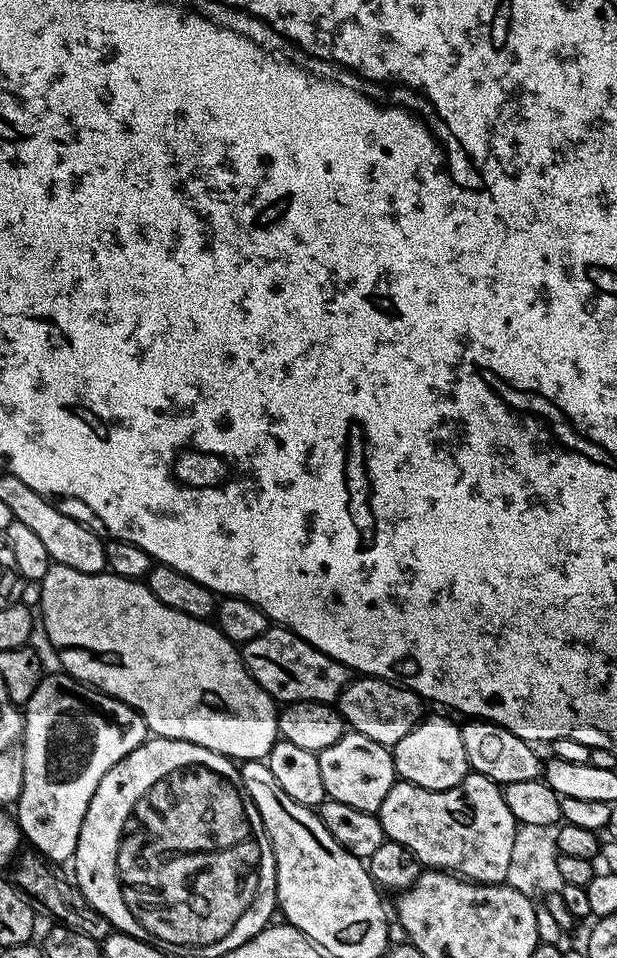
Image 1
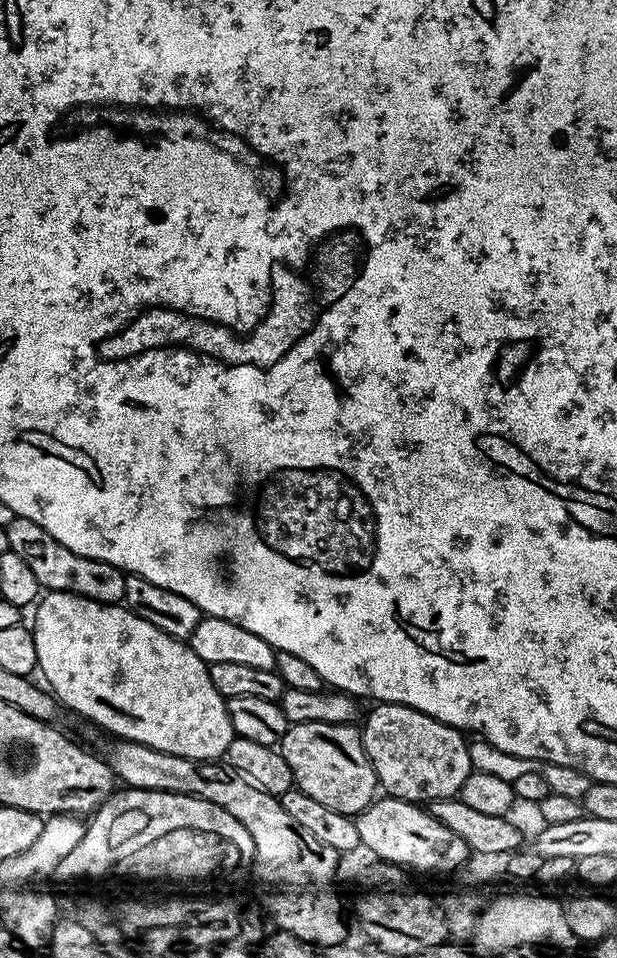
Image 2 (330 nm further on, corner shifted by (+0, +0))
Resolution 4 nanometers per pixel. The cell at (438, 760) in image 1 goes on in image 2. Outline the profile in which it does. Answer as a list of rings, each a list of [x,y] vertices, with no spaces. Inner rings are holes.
[[[380,702],[373,708],[376,709],[364,720],[362,739],[368,761],[372,763],[372,769],[376,775],[377,785],[387,795],[396,796],[399,800],[431,802],[453,799],[459,793],[462,782],[466,782],[466,778],[474,770],[470,762],[469,741],[465,733],[459,728],[451,728],[441,720],[422,714],[405,704]]]

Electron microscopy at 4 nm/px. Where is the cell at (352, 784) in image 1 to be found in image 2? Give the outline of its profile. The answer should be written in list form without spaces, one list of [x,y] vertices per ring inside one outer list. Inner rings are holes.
[[[302,722],[288,727],[278,745],[286,766],[290,766],[293,785],[301,788],[310,798],[355,817],[378,796],[376,775],[364,749],[364,741],[352,724]]]

